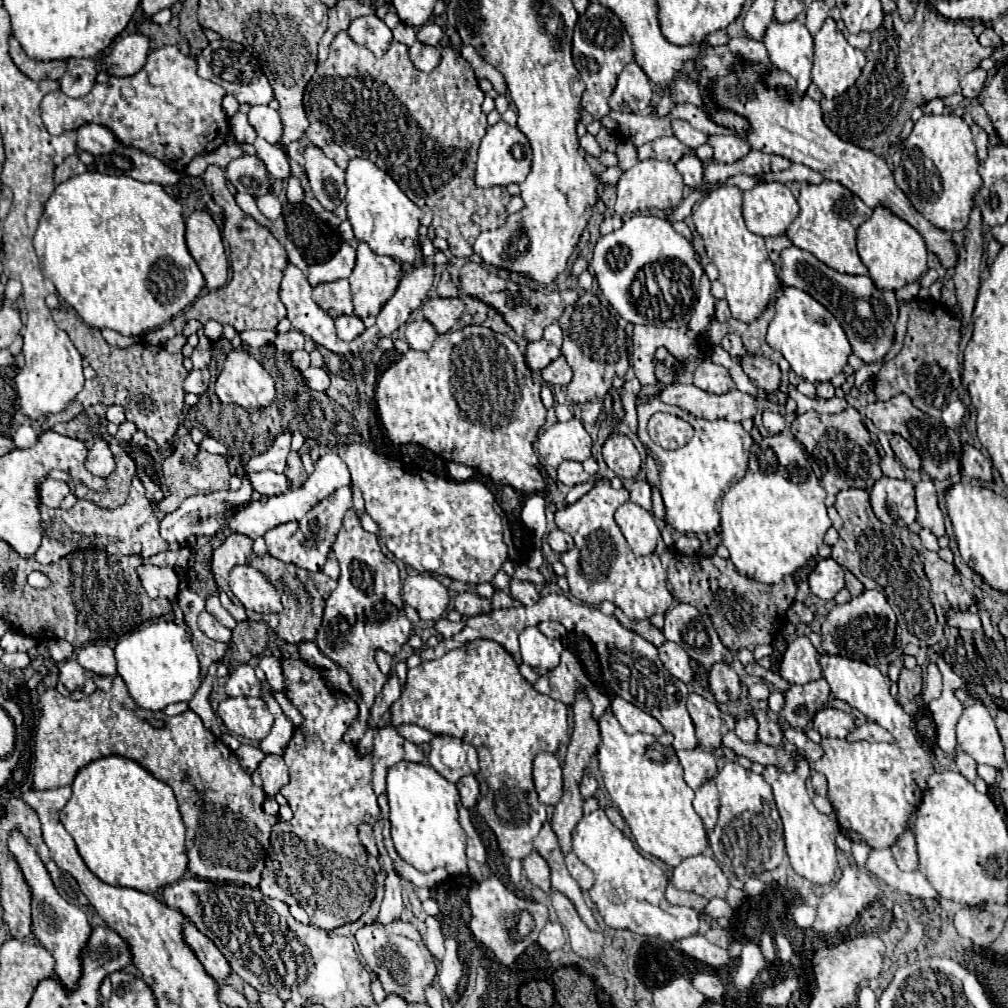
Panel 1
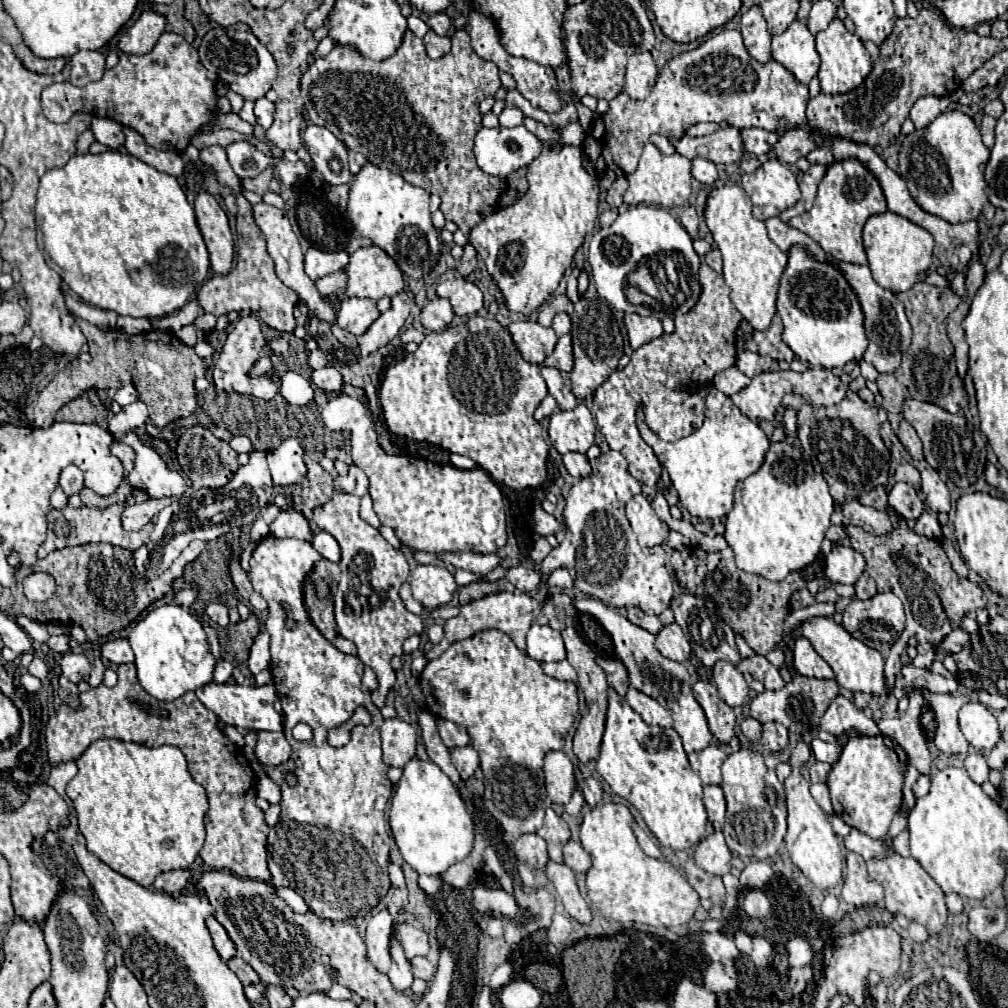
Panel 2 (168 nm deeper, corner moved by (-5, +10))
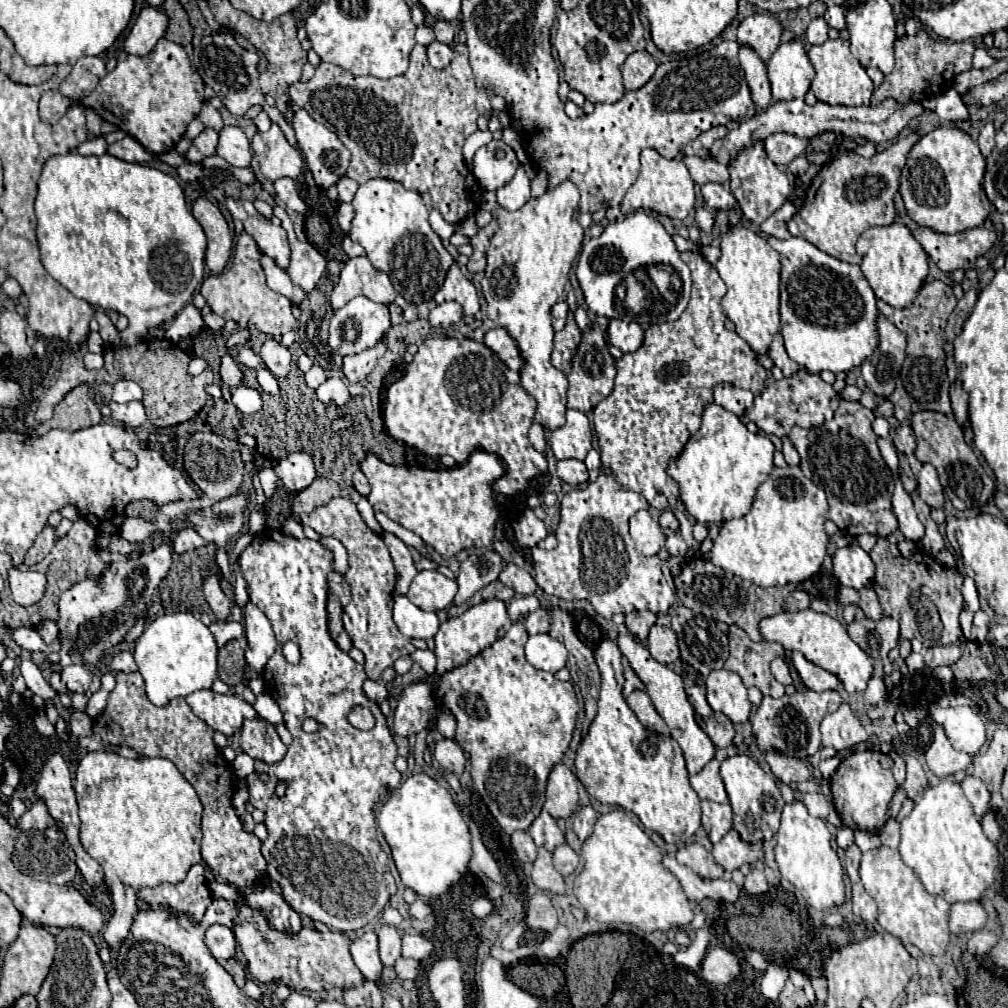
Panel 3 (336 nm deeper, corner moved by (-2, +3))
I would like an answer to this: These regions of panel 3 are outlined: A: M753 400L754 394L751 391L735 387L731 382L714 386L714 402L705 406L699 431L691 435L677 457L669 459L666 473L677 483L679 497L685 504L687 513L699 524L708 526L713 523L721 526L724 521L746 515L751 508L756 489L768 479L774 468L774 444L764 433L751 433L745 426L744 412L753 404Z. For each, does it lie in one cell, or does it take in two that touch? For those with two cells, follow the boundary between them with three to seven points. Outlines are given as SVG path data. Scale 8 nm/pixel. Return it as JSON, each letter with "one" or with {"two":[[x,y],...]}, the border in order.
{"A":{"two":[[713,402],[728,410],[742,418]]}}

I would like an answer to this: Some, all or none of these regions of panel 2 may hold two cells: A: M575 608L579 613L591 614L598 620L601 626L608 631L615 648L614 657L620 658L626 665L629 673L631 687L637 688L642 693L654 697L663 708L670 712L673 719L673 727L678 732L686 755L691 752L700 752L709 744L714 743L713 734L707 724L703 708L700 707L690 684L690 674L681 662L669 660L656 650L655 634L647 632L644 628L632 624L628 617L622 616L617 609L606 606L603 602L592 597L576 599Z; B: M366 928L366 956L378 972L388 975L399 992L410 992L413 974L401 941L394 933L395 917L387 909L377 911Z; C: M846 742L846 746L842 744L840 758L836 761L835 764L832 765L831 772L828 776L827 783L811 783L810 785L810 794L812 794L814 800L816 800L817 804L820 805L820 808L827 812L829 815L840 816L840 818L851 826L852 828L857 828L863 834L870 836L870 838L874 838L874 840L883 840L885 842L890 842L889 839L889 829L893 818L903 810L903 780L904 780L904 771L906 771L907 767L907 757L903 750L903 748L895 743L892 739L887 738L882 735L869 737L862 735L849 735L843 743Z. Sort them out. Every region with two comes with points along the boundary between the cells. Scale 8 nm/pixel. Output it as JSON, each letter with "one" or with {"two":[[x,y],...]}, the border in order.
{"A":"one","B":{"two":[[393,932],[390,934],[388,943],[390,964],[387,973]]},"C":{"two":[[827,783],[832,804],[832,814]]}}

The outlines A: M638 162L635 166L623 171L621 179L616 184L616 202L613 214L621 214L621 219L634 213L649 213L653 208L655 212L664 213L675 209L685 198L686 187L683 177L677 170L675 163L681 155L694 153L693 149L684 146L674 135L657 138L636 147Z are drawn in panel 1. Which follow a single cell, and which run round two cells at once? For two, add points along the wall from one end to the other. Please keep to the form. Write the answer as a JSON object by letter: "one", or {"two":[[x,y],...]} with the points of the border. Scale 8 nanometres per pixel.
{"A":{"two":[[638,161],[640,159],[653,158],[674,163]]}}

